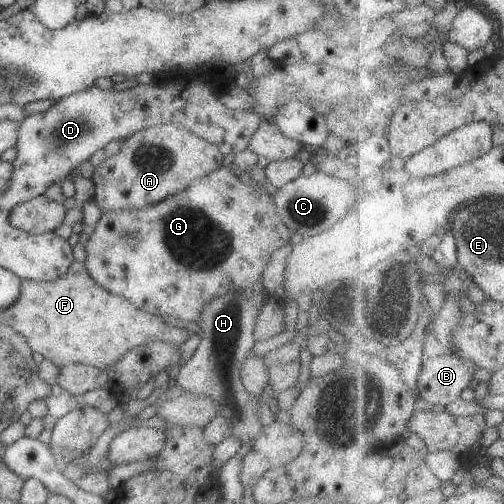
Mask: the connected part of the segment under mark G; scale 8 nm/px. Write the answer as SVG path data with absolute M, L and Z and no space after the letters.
M230 167L217 168L214 172L211 172L203 177L196 179L193 184L175 194L175 196L169 196L165 200L161 200L156 204L147 206L141 206L141 208L135 208L133 210L117 210L117 212L102 212L101 217L97 220L97 223L92 227L92 233L89 234L87 242L85 242L84 250L86 258L84 261L85 269L91 276L94 282L97 282L98 286L101 286L103 290L125 298L129 302L133 302L133 306L141 312L149 312L149 314L157 314L157 316L165 316L182 321L191 321L194 323L198 321L198 316L201 316L201 308L203 304L207 304L211 298L217 298L221 294L227 293L227 290L261 290L262 286L262 274L263 270L267 268L267 262L271 260L271 254L283 248L285 244L290 243L290 236L292 233L283 225L283 222L277 216L275 212L275 206L273 206L272 196L269 196L261 185L251 182L245 184L233 174L233 170Z

